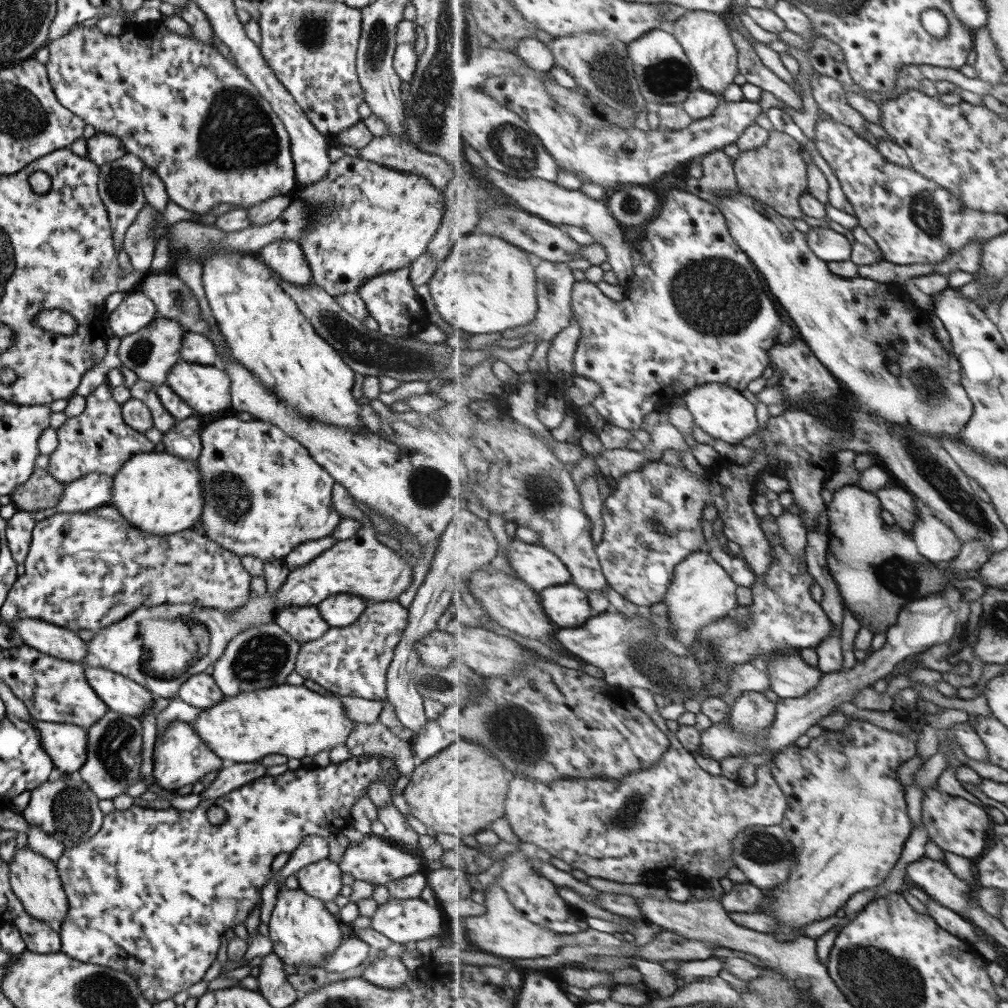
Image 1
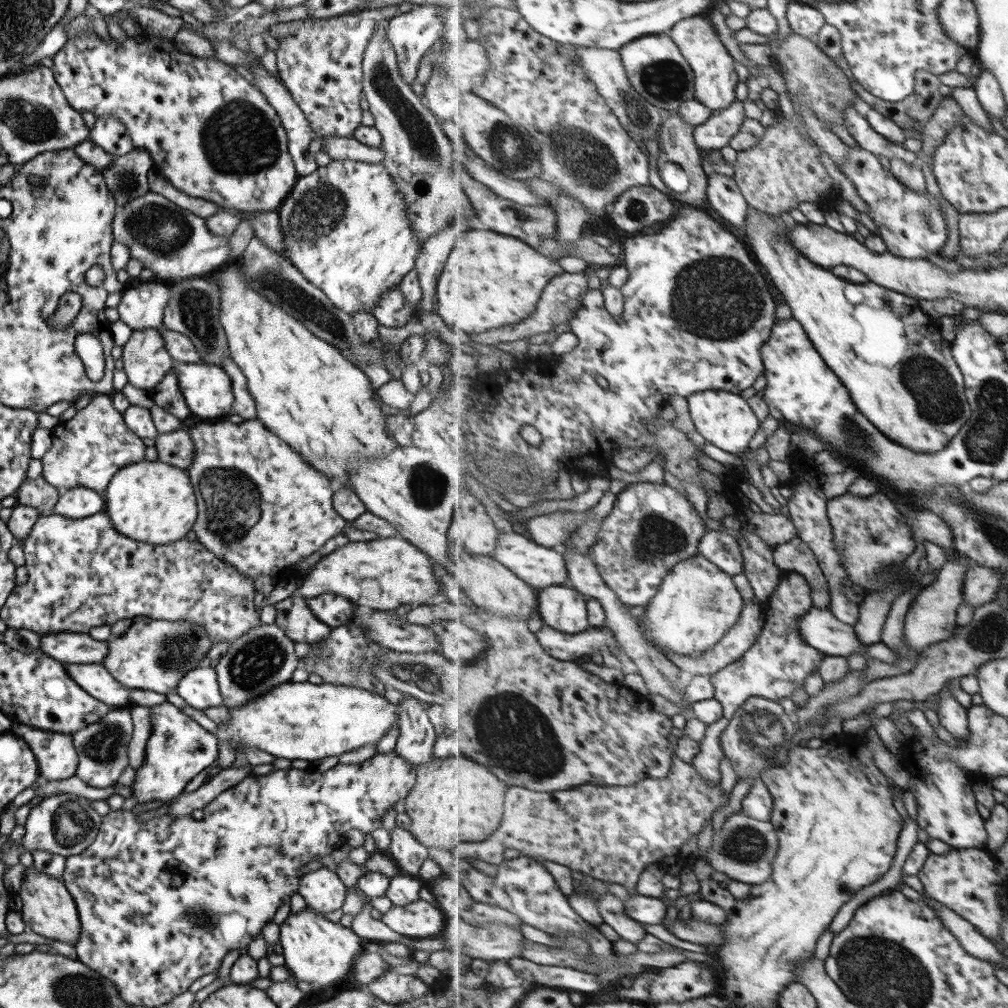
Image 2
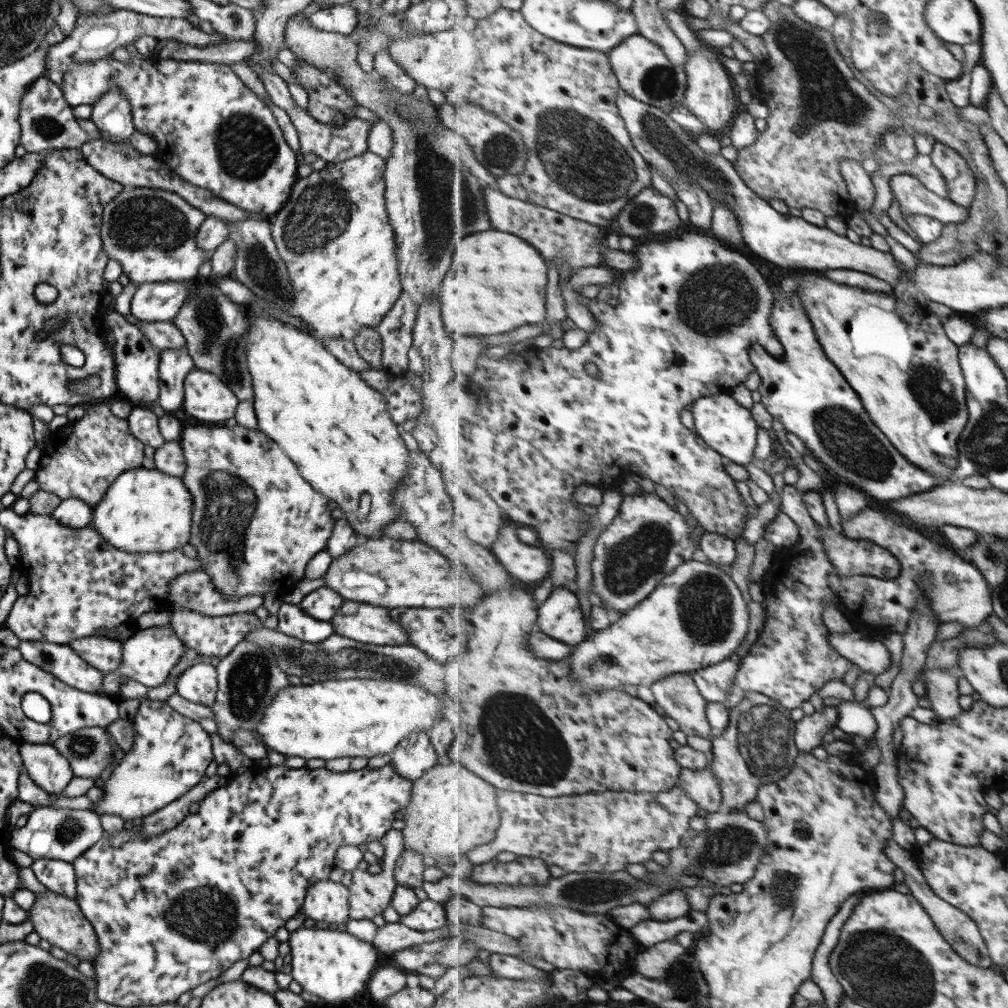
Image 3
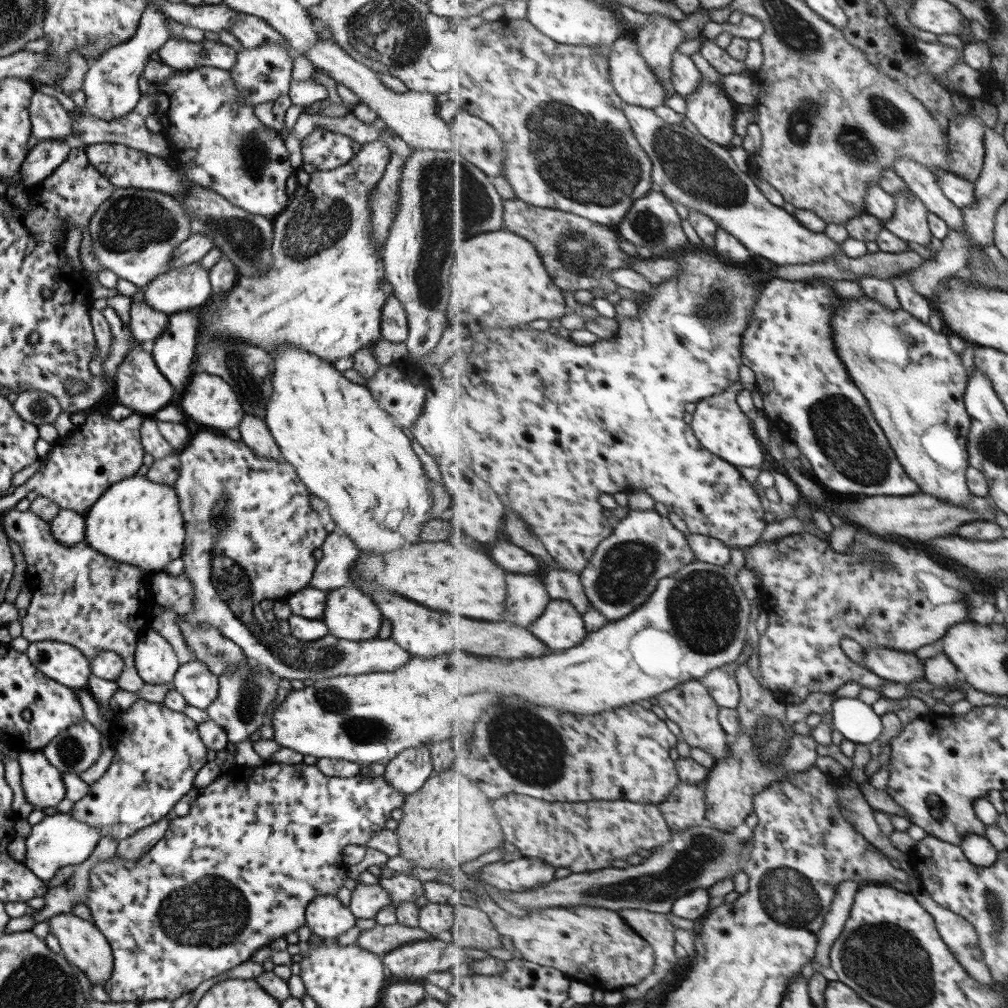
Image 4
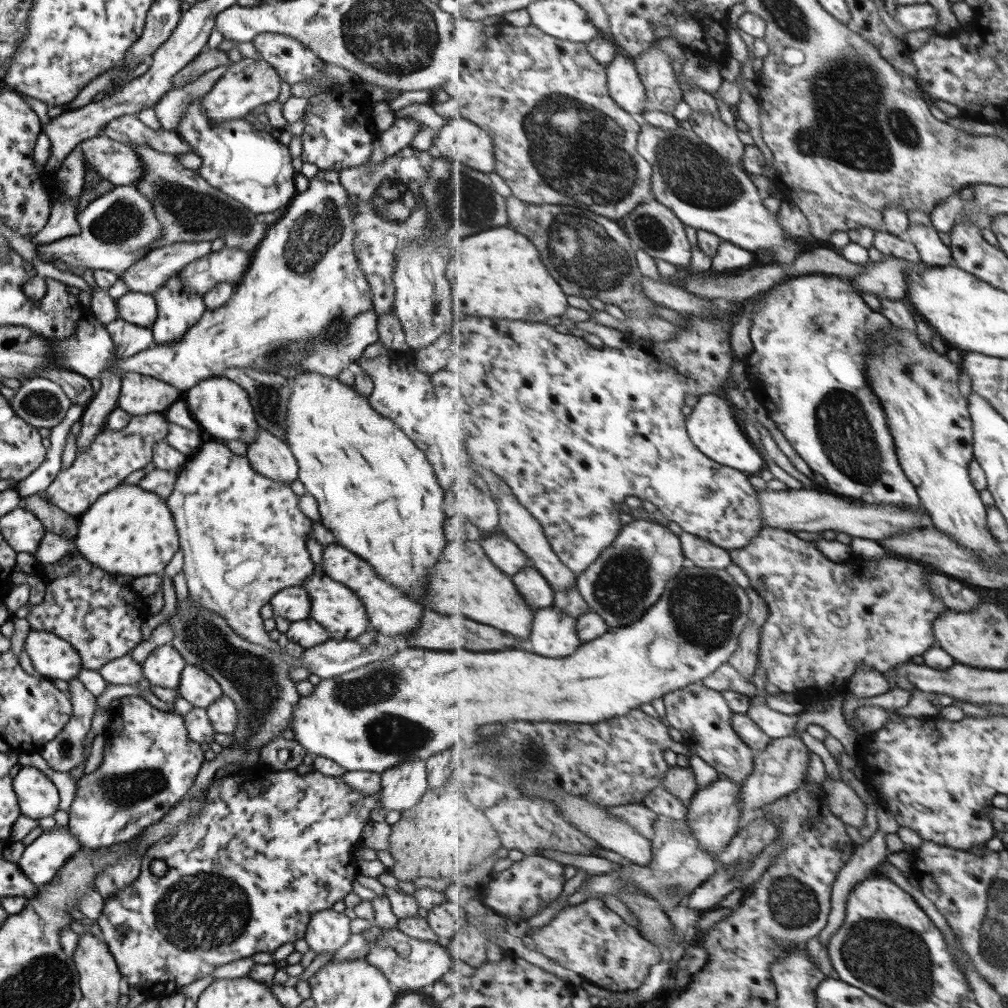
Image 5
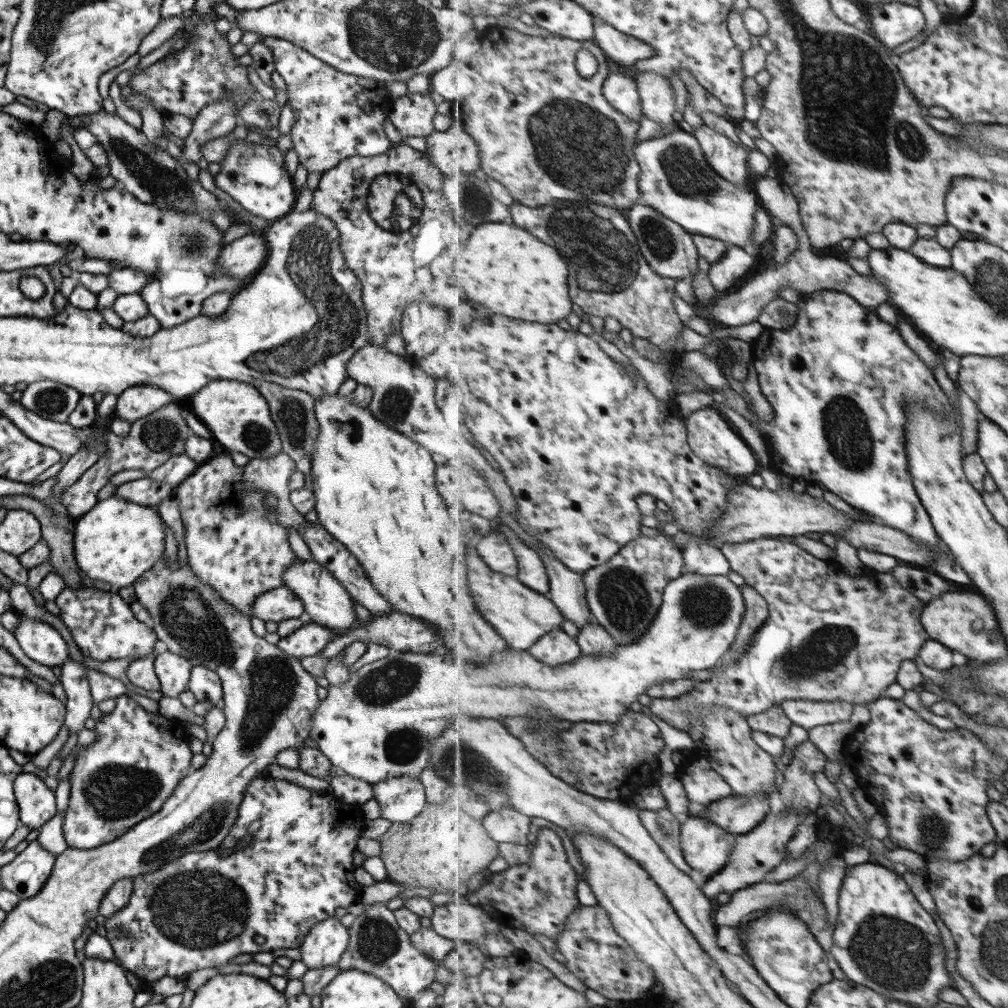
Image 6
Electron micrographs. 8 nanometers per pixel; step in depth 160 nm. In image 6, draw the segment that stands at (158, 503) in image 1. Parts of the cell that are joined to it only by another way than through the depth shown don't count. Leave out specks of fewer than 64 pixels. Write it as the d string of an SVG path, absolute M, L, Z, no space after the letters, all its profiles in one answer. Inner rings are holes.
M114 495L97 501L87 512L74 520L72 548L76 566L89 580L107 582L115 590L125 588L161 558L164 552L164 525L153 505L133 504Z

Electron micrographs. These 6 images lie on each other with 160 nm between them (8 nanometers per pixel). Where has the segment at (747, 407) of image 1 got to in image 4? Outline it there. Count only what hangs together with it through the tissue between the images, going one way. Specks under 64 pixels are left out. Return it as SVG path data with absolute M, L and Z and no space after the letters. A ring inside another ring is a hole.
M743 382L733 383L727 391L696 403L694 419L690 428L696 433L701 444L713 454L720 456L736 466L749 466L749 468L761 468L765 462L765 446L757 440L755 430L745 416L745 412L739 408L737 397L744 390Z

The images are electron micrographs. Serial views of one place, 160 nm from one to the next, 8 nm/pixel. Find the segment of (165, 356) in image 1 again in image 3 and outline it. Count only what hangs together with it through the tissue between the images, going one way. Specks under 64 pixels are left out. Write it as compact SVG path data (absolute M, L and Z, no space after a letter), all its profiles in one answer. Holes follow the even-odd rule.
M108 309L108 311L102 320L115 339L111 348L115 384L119 392L123 394L124 400L134 406L143 407L148 402L156 401L159 394L158 357L160 352L149 345L149 341L141 335L141 331L135 325L129 324L124 316L113 309Z

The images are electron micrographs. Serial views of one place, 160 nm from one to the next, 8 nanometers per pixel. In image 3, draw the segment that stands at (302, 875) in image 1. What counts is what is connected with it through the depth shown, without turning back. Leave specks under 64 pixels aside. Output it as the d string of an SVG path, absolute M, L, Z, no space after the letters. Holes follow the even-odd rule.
M318 880L305 891L299 910L307 923L314 925L341 924L348 918L348 891L341 883Z

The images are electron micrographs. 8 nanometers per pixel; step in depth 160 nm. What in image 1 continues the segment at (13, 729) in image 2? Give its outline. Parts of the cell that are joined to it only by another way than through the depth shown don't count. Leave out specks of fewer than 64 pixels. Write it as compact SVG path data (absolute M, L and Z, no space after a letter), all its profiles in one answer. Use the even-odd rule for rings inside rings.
M33 721L32 725L56 773L76 772L85 763L85 727L41 721Z

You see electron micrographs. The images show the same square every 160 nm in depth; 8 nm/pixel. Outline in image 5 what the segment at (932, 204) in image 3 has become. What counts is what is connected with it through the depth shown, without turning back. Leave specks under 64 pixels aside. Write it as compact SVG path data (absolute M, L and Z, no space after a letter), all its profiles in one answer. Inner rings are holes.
M911 223L906 238L916 244L922 262L928 266L944 267L954 260L952 249L941 242L935 226Z

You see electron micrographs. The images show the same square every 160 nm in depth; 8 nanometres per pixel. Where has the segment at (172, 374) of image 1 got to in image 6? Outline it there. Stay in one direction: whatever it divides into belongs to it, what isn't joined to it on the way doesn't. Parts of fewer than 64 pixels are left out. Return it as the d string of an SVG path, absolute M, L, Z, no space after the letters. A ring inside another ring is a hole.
M213 380L188 398L187 406L194 416L209 429L212 438L219 442L227 452L239 452L247 458L273 458L282 452L275 426L269 418L267 401L249 383L236 380Z

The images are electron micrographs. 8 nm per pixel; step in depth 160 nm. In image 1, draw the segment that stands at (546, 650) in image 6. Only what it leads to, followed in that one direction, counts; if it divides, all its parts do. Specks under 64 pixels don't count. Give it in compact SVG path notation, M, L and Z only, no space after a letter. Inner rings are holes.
M573 582L545 588L539 595L545 612L562 629L583 627L594 616L588 591Z

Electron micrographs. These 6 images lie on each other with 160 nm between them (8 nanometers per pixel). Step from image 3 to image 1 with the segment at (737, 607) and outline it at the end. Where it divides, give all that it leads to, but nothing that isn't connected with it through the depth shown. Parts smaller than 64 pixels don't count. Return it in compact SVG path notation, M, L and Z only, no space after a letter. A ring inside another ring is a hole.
M708 549L692 552L676 567L672 586L663 601L668 607L667 618L677 628L681 649L691 650L705 627L735 612L739 605L737 589L736 581L713 559Z

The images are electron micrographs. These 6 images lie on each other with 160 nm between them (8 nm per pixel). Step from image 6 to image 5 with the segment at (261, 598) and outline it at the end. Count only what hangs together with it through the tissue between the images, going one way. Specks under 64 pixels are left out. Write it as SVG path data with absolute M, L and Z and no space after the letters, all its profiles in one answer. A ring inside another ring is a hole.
M301 585L276 592L268 603L273 618L280 616L291 622L307 618L310 611L309 595Z

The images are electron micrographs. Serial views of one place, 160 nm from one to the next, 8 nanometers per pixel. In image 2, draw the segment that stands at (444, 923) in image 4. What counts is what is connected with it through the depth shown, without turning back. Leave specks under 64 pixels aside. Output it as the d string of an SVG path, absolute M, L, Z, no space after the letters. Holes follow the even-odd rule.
M422 895L405 907L393 907L382 913L380 921L407 938L437 938L444 928L446 917L435 903Z

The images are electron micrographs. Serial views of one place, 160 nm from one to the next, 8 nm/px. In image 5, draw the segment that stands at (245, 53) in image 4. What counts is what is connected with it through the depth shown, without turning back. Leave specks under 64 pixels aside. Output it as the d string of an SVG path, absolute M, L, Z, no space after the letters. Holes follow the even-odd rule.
M241 56L239 61L231 61L227 71L217 78L211 90L204 94L200 111L211 120L231 120L242 118L249 112L257 111L261 105L274 101L279 94L279 80L282 80L277 71L269 63L259 58L251 60Z

